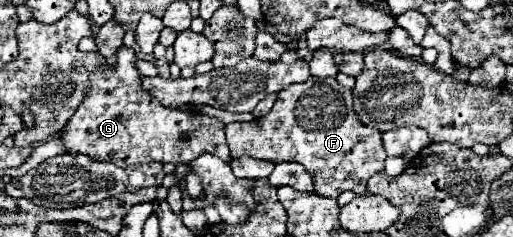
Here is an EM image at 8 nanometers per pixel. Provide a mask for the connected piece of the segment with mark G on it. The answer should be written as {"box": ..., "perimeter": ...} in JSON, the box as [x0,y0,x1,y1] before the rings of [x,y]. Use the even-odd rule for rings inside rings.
{"box":[59,47,231,169],"perimeter":[[[121,47],[117,51],[115,69],[103,65],[91,75],[89,93],[59,135],[65,153],[83,153],[95,161],[109,161],[123,169],[127,165],[151,161],[189,165],[189,161],[195,161],[201,153],[217,155],[229,163],[231,153],[225,143],[223,121],[197,111],[163,107],[155,97],[143,91],[135,61],[135,51],[129,47]]]}

